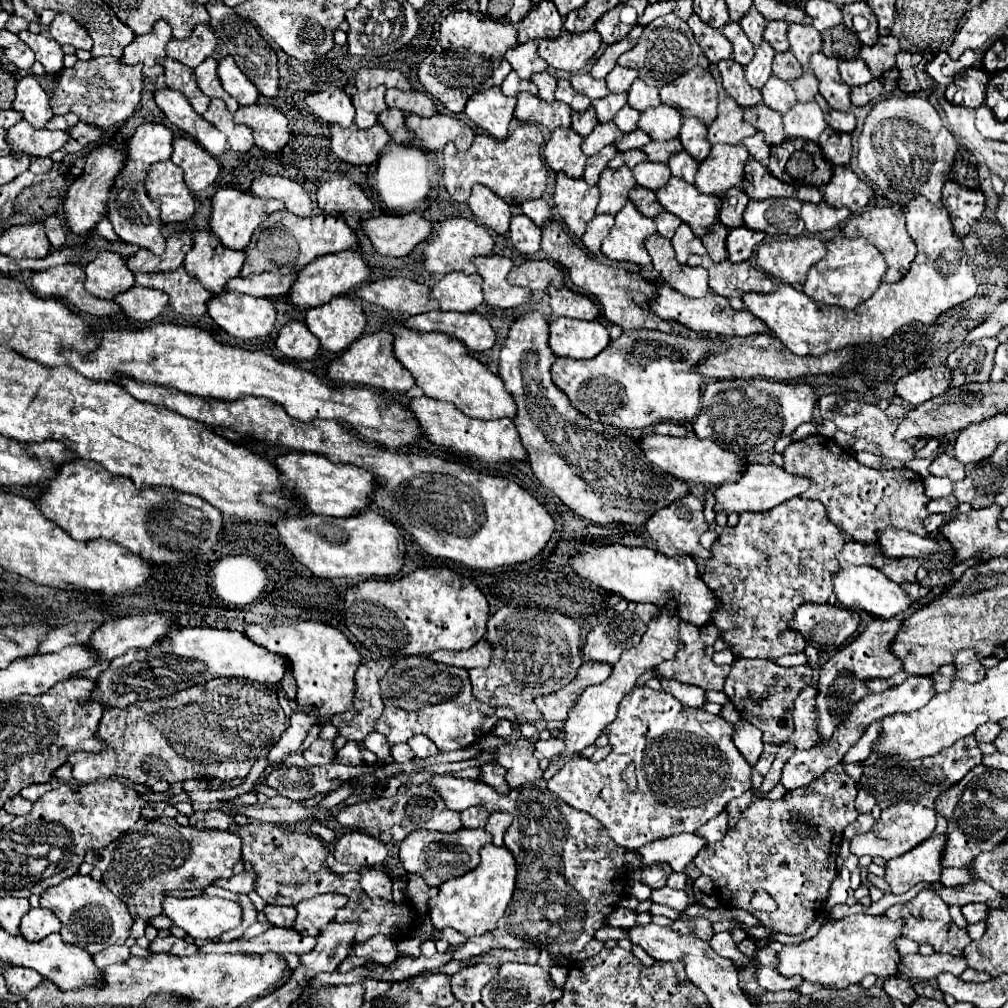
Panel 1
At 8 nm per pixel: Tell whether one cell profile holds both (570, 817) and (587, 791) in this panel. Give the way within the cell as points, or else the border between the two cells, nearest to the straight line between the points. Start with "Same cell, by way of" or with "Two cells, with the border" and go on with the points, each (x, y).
Two cells, with the border (546, 782), (546, 787), (550, 792), (557, 794), (568, 806), (587, 812), (592, 818), (598, 820), (608, 833)

